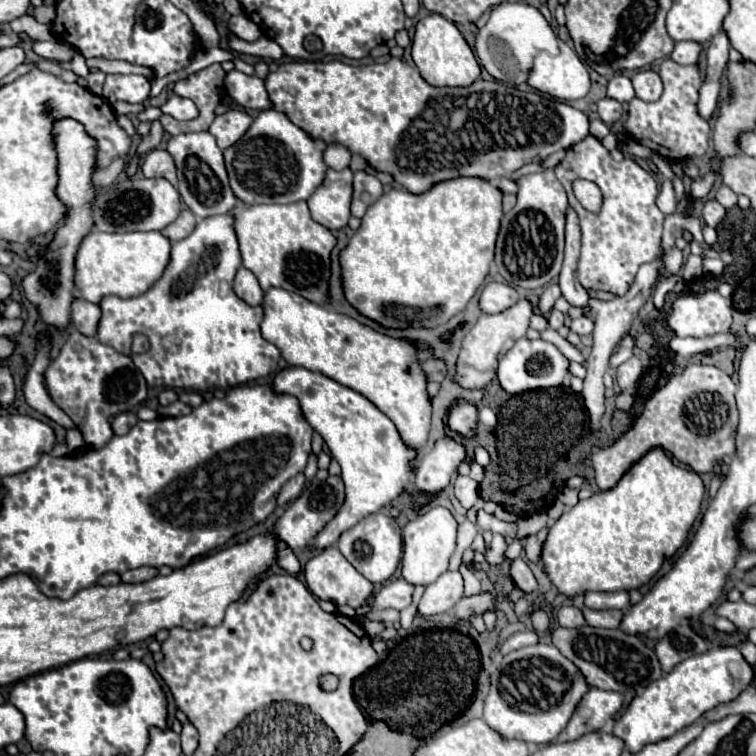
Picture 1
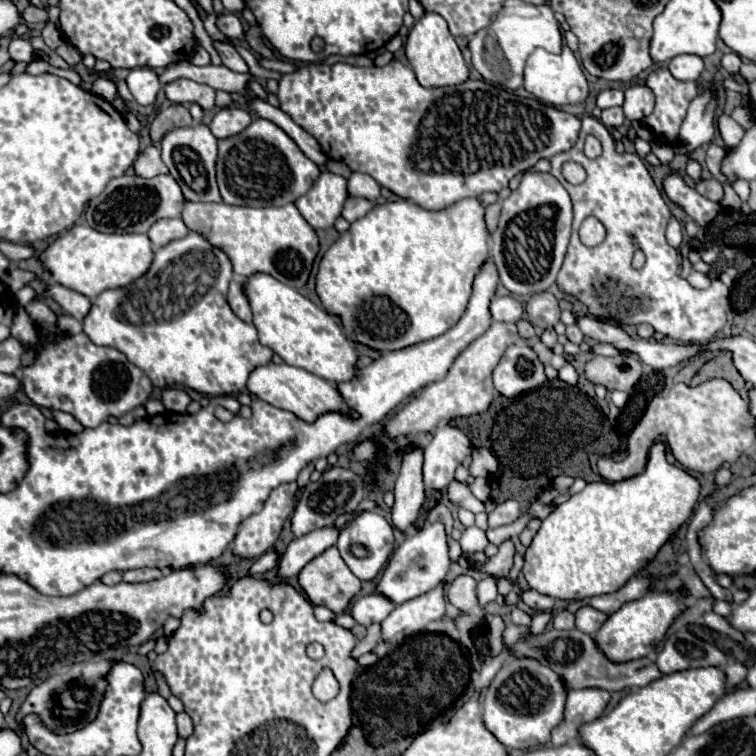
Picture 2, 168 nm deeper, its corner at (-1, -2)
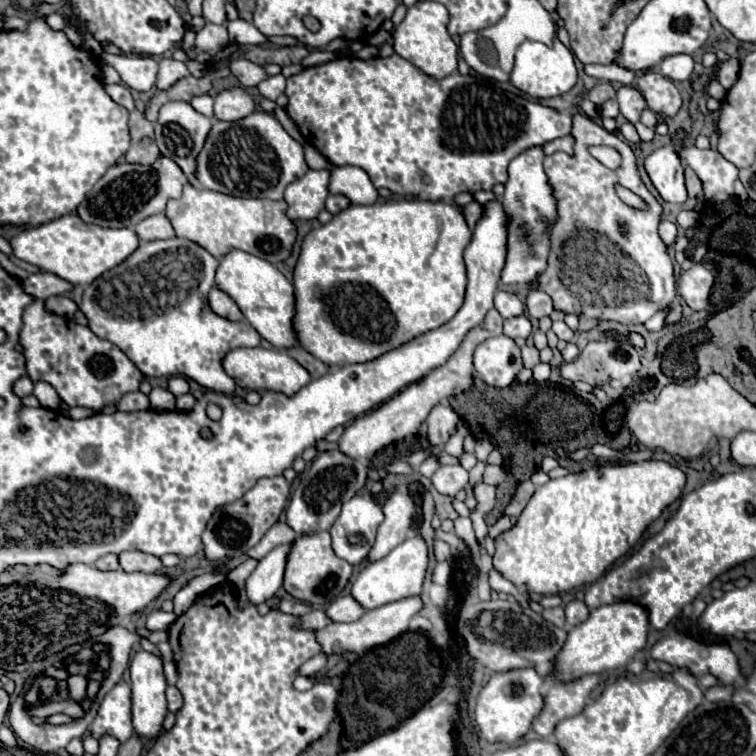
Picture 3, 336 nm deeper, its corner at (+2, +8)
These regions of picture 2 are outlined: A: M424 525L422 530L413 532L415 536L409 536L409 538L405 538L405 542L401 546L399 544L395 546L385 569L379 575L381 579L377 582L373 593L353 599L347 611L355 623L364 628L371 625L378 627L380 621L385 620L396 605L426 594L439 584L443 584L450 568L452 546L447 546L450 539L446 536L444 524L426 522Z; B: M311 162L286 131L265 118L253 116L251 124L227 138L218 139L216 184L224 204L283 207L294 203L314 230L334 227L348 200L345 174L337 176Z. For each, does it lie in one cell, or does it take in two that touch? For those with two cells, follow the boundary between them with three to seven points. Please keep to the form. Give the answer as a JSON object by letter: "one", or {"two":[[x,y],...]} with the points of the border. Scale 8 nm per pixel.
{"A":{"two":[[373,593],[382,595],[396,604]]},"B":{"two":[[321,168],[314,182],[294,203]]}}

